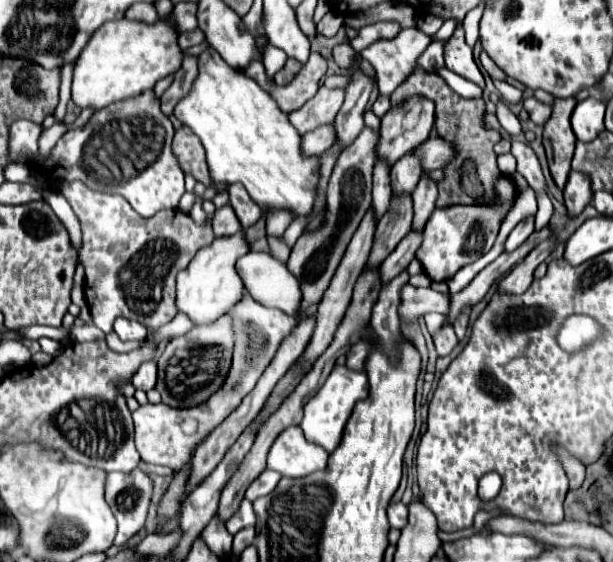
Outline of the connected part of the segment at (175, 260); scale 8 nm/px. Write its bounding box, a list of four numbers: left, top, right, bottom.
[60,184,214,332]

